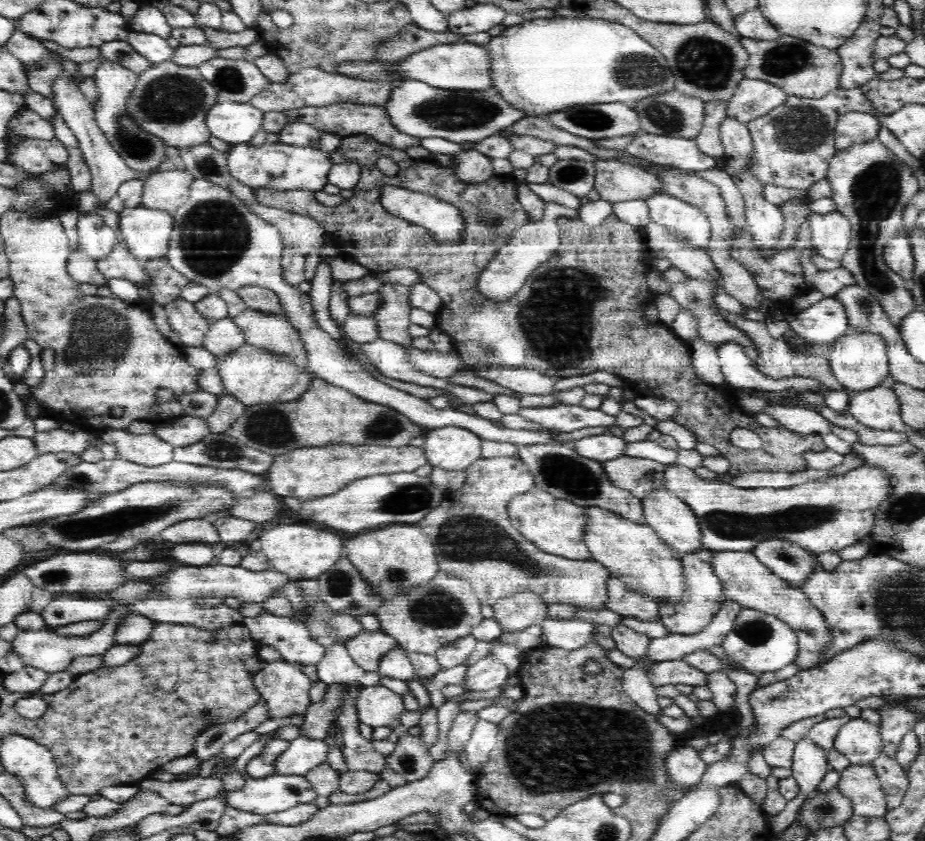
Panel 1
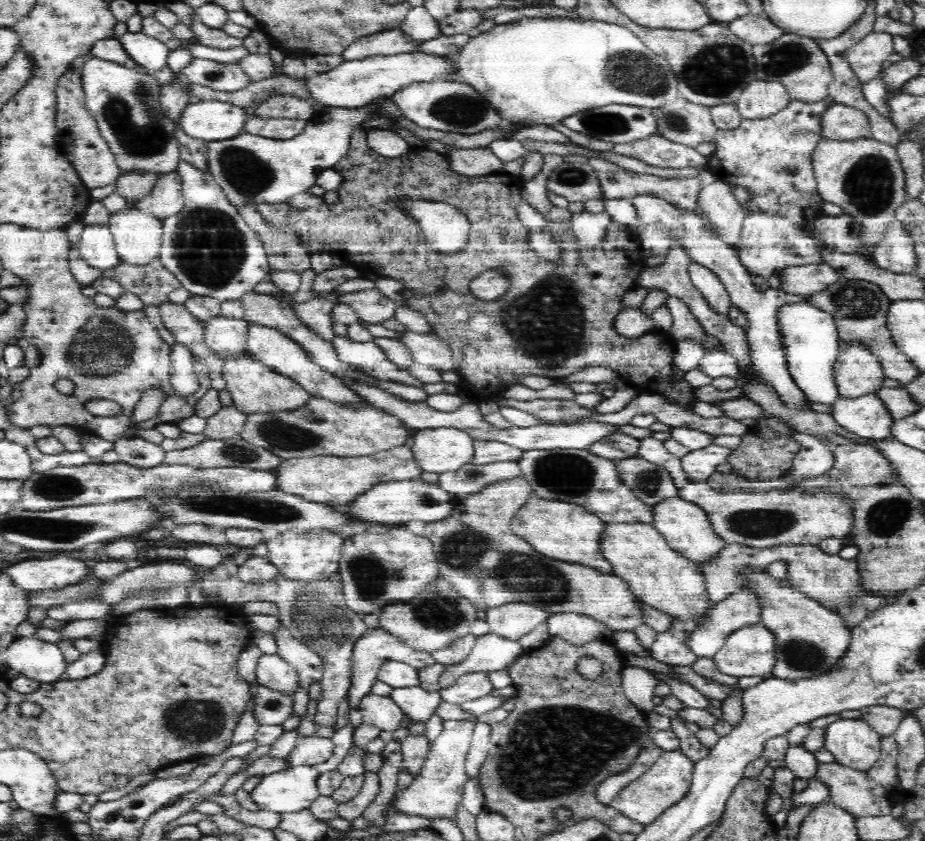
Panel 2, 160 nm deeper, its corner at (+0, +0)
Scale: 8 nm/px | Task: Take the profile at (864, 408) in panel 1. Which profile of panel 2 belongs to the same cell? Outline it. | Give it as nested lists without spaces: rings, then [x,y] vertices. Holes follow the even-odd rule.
[[[876,393],[856,398],[837,398],[831,415],[844,429],[865,439],[889,439],[895,417]]]

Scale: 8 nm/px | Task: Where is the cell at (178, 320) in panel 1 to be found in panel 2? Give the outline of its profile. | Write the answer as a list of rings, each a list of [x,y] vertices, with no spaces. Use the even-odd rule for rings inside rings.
[[[166,302],[159,306],[159,310],[164,327],[172,333],[176,343],[185,345],[192,351],[196,361],[208,367],[212,389],[224,390],[226,383],[223,378],[222,368],[225,364],[225,358],[215,353],[205,344],[205,322],[195,318],[184,307],[184,304]]]

